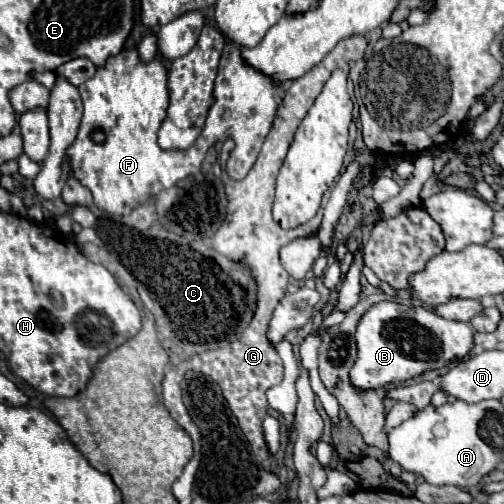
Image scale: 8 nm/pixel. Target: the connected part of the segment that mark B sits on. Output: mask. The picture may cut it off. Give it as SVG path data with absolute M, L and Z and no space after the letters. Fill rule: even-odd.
M392 301L372 305L356 329L358 359L352 367L352 385L376 389L388 383L408 381L430 369L442 369L462 359L474 345L474 331L468 323L448 321L424 307L404 307Z

